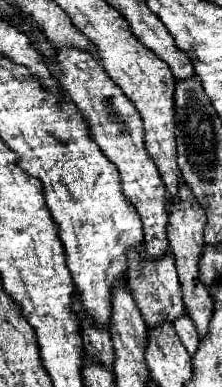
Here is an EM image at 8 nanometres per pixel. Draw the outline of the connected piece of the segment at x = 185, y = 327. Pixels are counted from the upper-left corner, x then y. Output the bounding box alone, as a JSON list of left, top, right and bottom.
[175,315,199,357]

